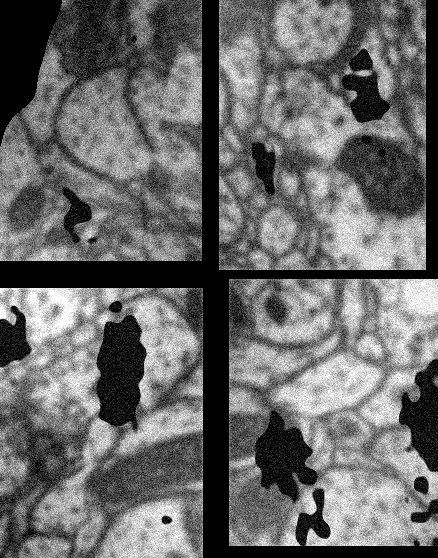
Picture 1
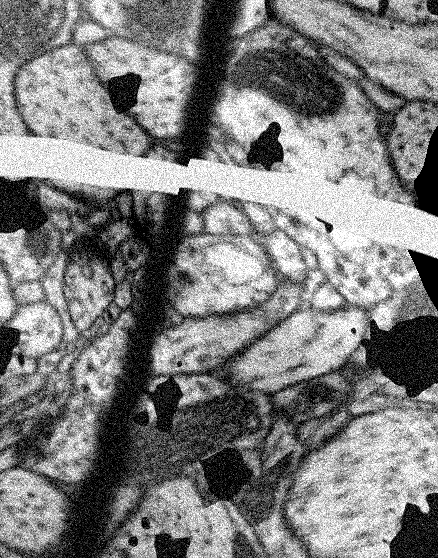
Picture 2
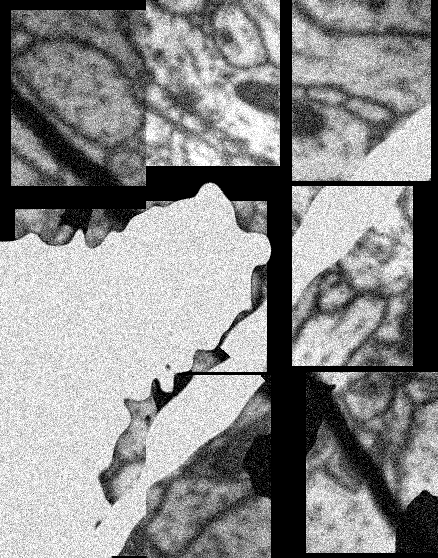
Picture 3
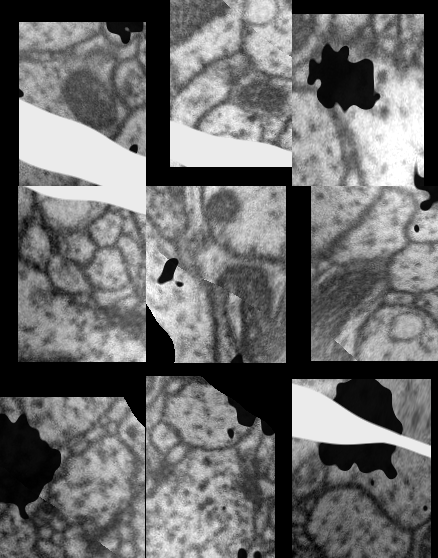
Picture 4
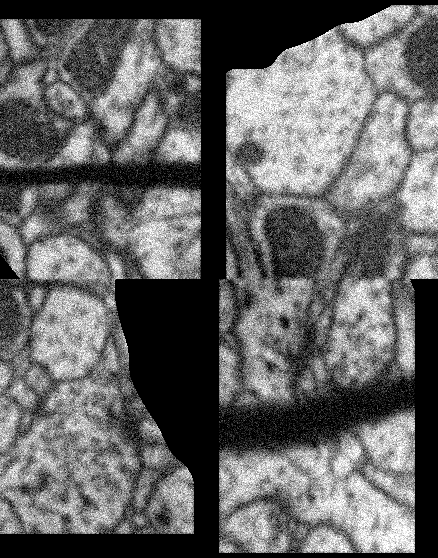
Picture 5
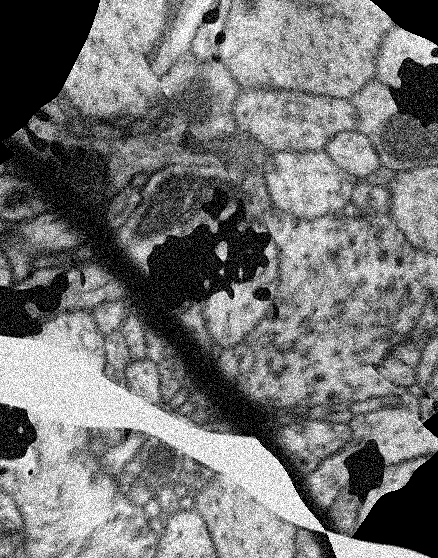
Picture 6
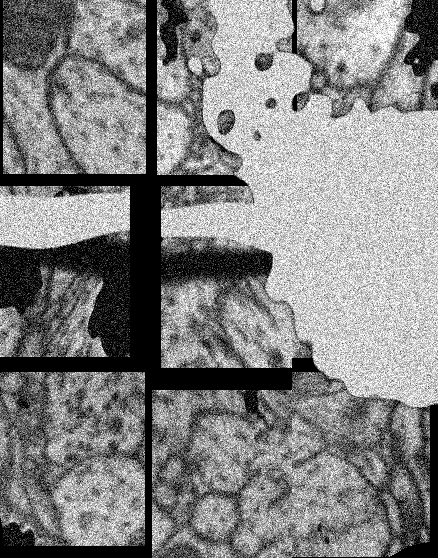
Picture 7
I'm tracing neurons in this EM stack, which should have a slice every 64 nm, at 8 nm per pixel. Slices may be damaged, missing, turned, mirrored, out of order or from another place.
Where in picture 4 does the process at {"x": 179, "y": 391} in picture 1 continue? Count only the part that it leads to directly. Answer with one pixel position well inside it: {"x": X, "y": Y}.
{"x": 208, "y": 88}

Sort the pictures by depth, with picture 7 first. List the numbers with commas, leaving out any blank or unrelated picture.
7, 6, 5, 4, 3, 2, 1

